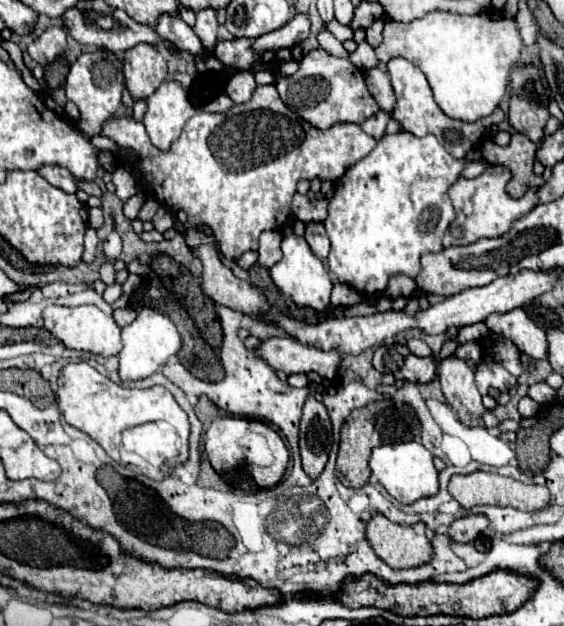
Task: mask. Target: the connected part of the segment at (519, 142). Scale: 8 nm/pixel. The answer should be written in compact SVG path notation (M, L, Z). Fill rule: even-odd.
M515 133L507 147L499 147L493 141L485 141L481 147L483 159L489 163L501 163L511 169L513 181L509 181L507 191L511 197L521 197L529 187L541 187L545 181L533 173L533 161L539 143L531 141L527 135Z

